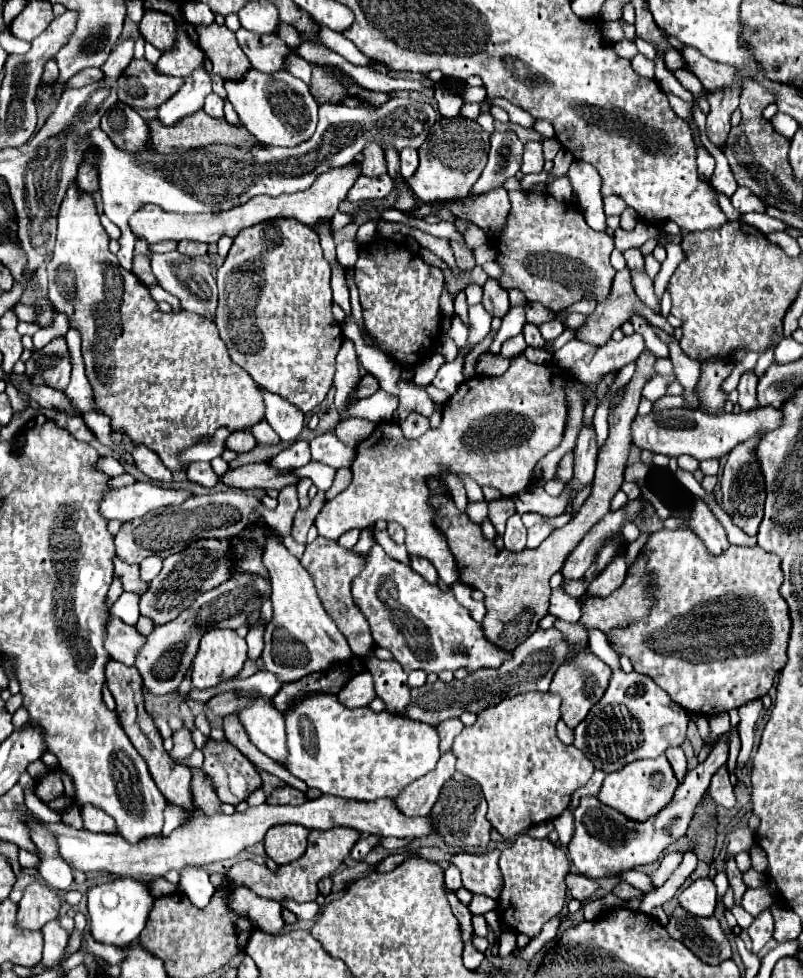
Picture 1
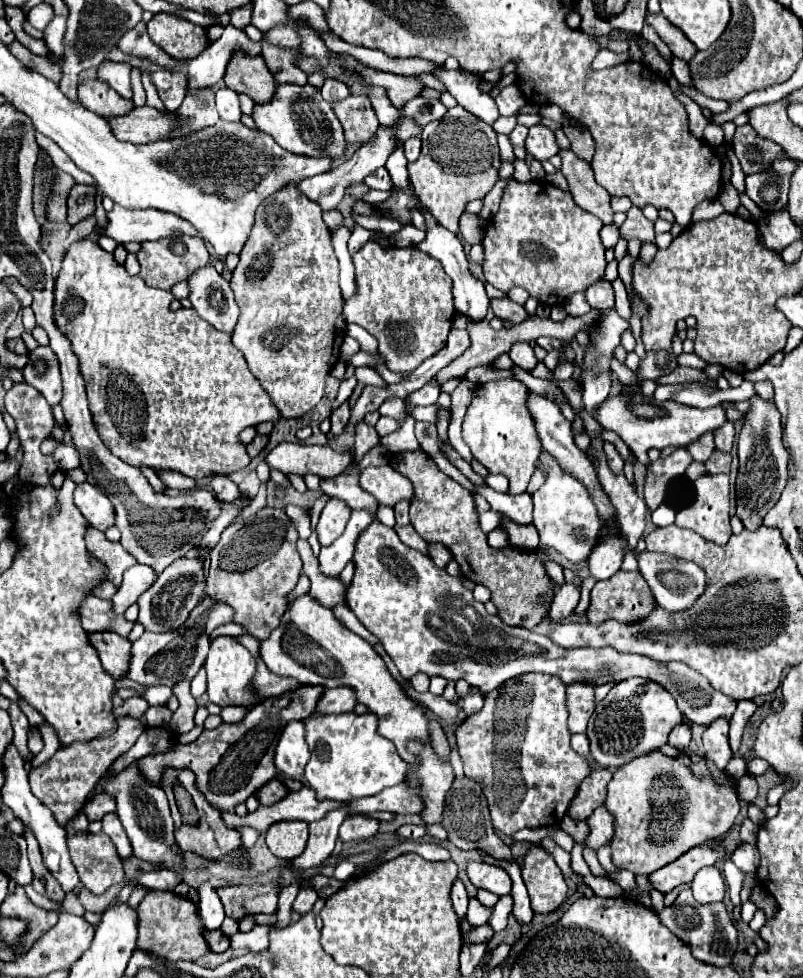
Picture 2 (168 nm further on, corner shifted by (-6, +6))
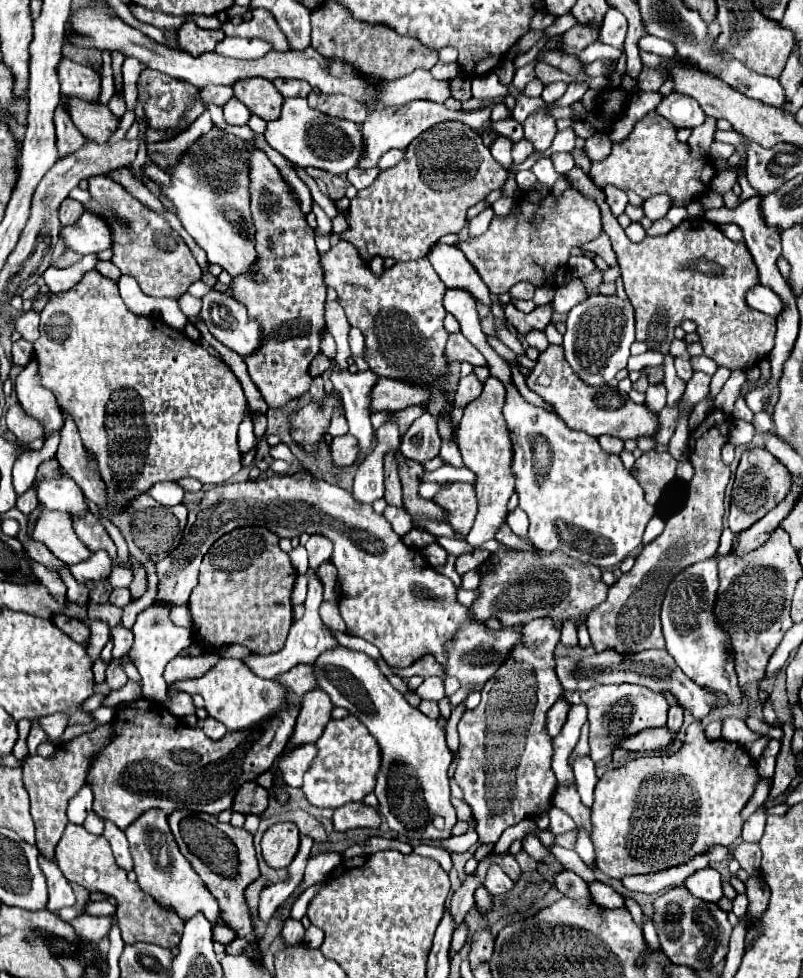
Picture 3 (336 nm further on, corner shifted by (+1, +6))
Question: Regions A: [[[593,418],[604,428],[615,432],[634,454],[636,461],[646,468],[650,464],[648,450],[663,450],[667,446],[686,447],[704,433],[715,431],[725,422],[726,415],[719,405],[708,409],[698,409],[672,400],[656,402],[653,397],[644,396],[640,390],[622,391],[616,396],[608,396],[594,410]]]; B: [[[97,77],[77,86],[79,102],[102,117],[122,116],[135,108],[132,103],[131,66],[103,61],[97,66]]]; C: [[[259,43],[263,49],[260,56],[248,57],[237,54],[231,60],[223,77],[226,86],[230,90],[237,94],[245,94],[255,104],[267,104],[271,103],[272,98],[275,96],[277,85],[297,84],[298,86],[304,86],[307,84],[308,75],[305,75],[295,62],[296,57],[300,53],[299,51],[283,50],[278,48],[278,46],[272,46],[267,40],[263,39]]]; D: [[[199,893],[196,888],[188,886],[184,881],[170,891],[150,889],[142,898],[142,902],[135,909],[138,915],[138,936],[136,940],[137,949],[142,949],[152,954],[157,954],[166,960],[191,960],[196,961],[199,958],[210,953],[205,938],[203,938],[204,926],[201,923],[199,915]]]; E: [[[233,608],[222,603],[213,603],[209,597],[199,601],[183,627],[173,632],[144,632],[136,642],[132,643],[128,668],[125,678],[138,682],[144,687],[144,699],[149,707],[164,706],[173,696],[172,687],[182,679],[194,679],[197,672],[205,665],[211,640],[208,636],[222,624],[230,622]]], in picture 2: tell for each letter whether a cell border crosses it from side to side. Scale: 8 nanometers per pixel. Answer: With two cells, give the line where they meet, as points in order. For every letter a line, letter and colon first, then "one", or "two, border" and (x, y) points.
A: one
B: two, border (96, 77), (103, 79), (125, 99), (130, 99)
C: two, border (261, 54), (265, 66), (277, 84)
D: two, border (170, 891), (180, 897), (188, 898), (197, 904)
E: two, border (143, 686), (163, 684), (171, 687)

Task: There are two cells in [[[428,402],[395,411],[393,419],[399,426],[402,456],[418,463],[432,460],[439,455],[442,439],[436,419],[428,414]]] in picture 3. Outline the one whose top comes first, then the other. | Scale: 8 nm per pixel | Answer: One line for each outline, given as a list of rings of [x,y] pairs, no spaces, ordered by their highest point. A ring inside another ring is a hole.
[[[427,401],[420,405],[416,404],[403,410],[395,411],[395,414],[393,414],[393,419],[395,420],[397,426],[399,426],[400,441],[401,438],[403,438],[403,434],[409,430],[409,426],[414,422],[414,420],[418,417],[420,418],[422,414],[428,413],[428,411]]]
[[[425,413],[414,420],[403,434],[398,451],[410,460],[422,463],[438,456],[441,444],[436,419]]]

